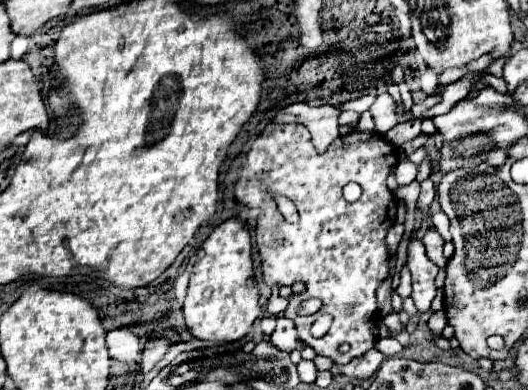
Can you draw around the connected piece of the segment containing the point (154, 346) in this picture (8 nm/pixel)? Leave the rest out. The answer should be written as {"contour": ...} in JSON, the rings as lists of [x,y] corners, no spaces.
{"contour":[[[151,339],[151,341],[147,341],[147,347],[143,351],[141,371],[143,373],[151,371],[161,361],[161,357],[167,353],[167,349],[169,349],[169,339]]]}

